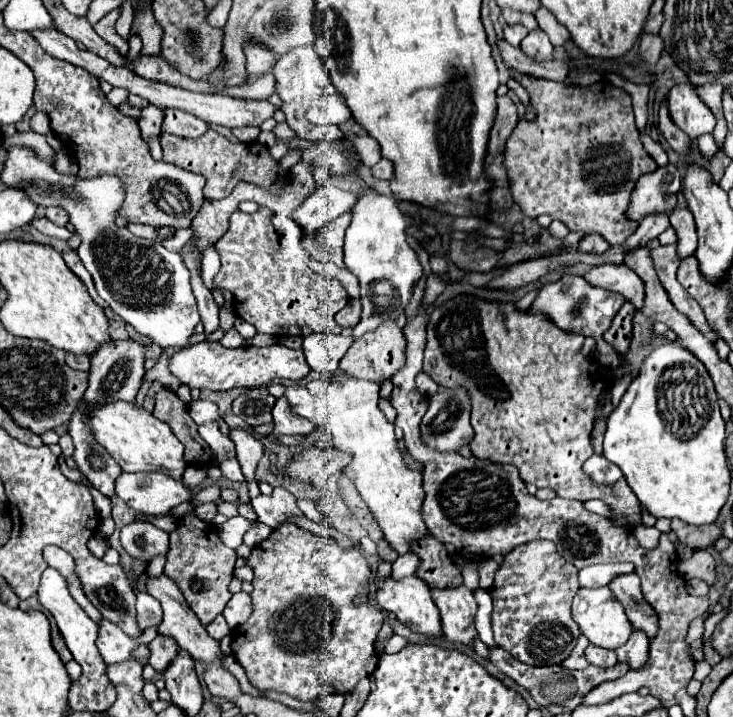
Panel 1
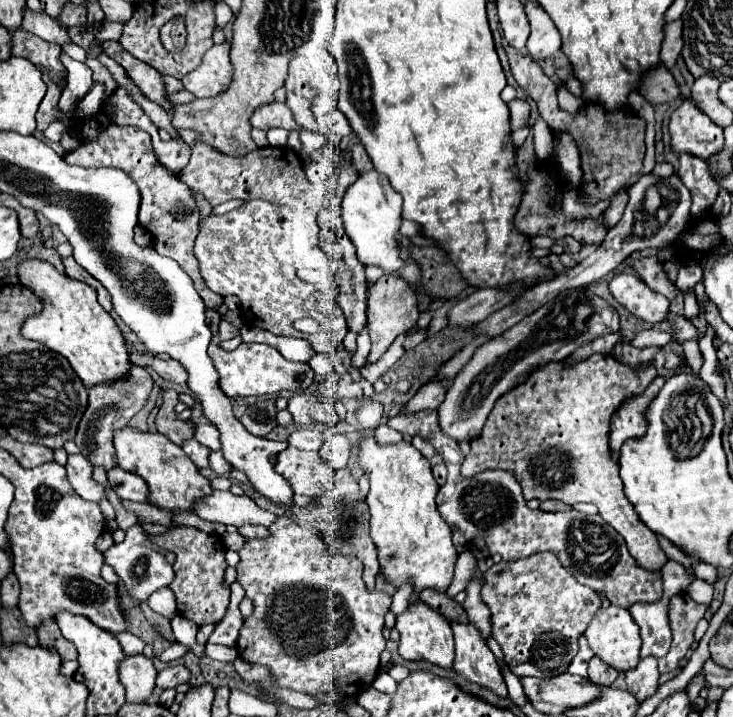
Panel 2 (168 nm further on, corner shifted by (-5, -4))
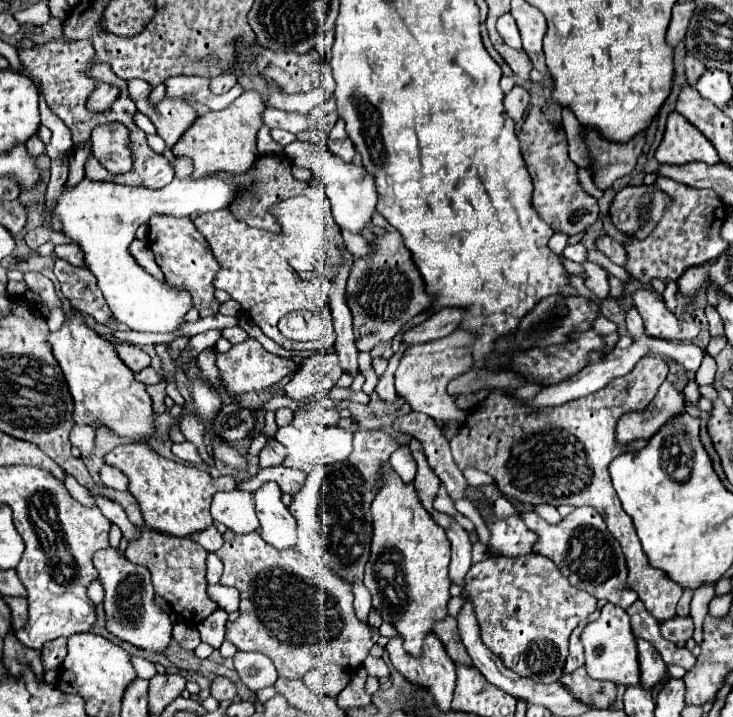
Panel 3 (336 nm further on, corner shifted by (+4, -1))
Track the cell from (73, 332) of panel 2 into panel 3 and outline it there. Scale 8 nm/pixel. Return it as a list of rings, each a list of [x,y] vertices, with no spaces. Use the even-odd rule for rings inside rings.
[[[76,307],[70,309],[62,327],[48,335],[48,343],[66,377],[74,399],[74,421],[78,425],[96,421],[110,427],[114,433],[132,439],[148,439],[152,435],[152,401],[146,387],[138,383],[134,373],[118,359],[114,345],[88,327],[84,315]]]

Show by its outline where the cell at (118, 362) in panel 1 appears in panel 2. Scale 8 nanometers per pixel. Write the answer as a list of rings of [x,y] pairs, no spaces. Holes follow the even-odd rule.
[[[131,368],[131,398],[123,398],[119,390],[111,390],[111,386],[97,386],[95,390],[89,390],[89,406],[81,418],[81,424],[77,428],[75,444],[79,446],[81,454],[93,464],[93,466],[105,466],[111,470],[115,466],[115,446],[113,446],[113,434],[115,430],[127,426],[127,422],[143,408],[147,396],[153,390],[153,378],[145,368]]]

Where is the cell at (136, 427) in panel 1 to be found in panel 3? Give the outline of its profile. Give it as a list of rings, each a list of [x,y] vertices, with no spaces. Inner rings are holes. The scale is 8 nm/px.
[[[128,443],[114,447],[104,461],[118,467],[128,479],[128,491],[138,501],[144,521],[150,529],[174,535],[188,537],[190,533],[202,531],[212,525],[210,501],[212,495],[220,489],[218,479],[212,479],[206,471],[200,471],[190,465],[178,465],[172,459],[158,455],[148,443]]]

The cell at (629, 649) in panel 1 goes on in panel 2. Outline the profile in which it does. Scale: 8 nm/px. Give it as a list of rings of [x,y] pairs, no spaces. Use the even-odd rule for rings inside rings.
[[[645,658],[639,662],[635,670],[629,670],[625,674],[625,682],[629,692],[639,700],[651,698],[657,688],[659,688],[659,670],[657,670],[657,660],[655,658]]]

